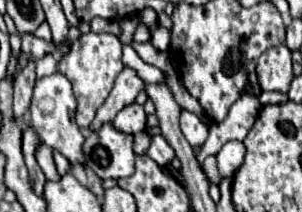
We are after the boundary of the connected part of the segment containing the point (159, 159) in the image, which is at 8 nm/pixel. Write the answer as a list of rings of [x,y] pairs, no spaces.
[[[152,137],[148,157],[164,167],[164,165],[168,165],[172,161],[172,147],[168,145],[168,141],[164,137]]]

